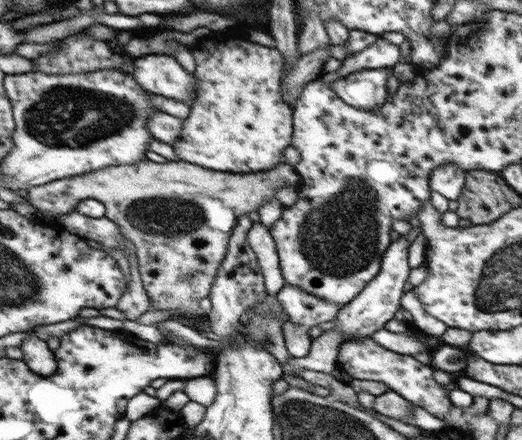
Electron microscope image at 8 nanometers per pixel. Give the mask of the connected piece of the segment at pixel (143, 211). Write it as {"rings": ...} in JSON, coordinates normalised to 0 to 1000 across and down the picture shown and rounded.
{"rings":[[[284,359],[257,373],[234,373],[169,391],[161,400],[138,400],[100,416],[61,425],[54,432],[54,459],[73,482],[92,489],[98,500],[146,480],[161,452],[180,452],[201,468],[201,493],[222,505],[245,545],[255,550],[274,652],[295,702],[345,705],[356,711],[379,707],[381,686],[400,673],[416,625],[418,607],[435,575],[439,541],[454,491],[475,489],[521,445],[533,430],[575,427],[579,402],[563,377],[534,370],[517,389],[496,389],[471,398],[400,386],[356,366],[299,370]]]}

